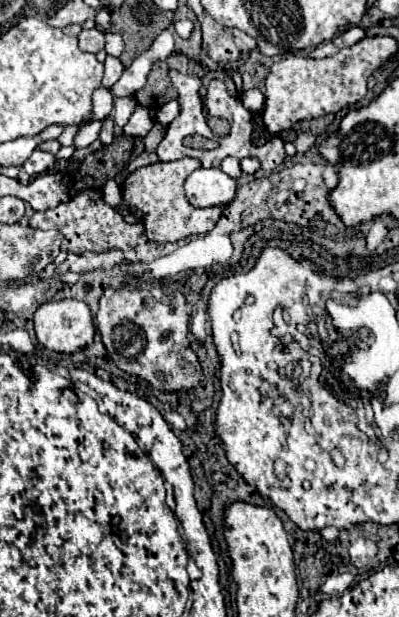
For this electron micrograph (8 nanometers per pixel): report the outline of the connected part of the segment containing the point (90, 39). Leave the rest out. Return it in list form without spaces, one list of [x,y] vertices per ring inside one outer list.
[[[97,27],[93,29],[83,29],[79,33],[79,49],[81,51],[89,51],[89,53],[97,53],[101,51],[105,45],[105,33],[99,31]]]

